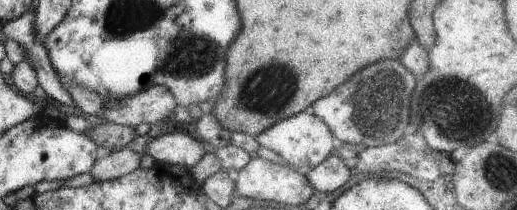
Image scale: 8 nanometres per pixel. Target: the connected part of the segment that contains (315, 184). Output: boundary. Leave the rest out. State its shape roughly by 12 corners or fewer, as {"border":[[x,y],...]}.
{"border":[[337,155],[305,174],[317,192],[336,191],[351,179],[349,167]]}

